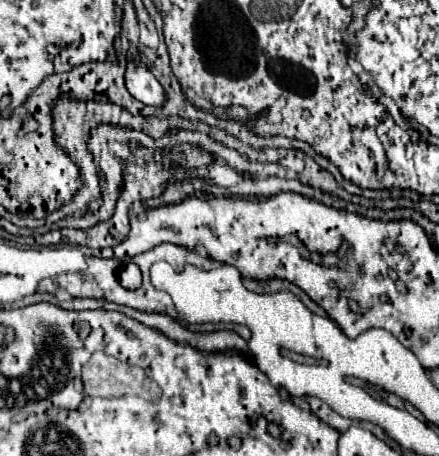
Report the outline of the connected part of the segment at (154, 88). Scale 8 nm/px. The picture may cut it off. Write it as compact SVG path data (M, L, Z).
M126 60L126 88L136 100L150 106L160 106L166 100L160 82L146 66L140 66L136 60Z

